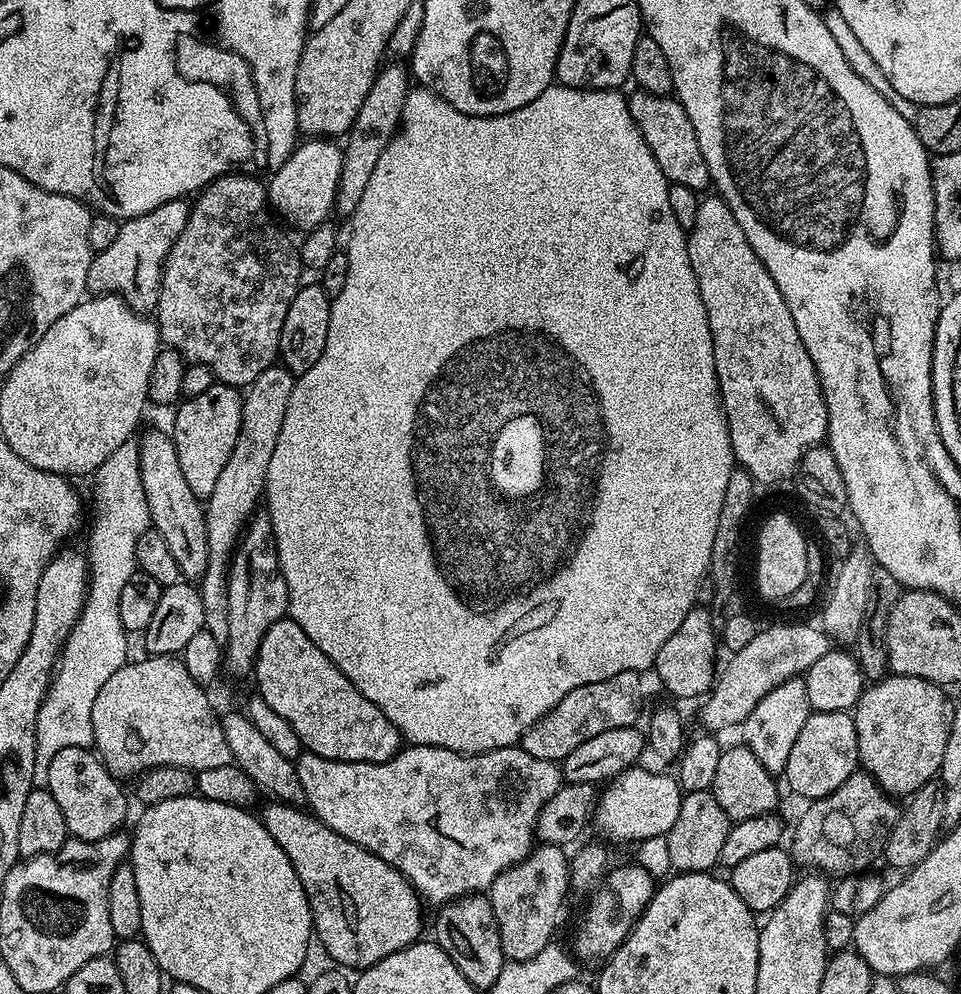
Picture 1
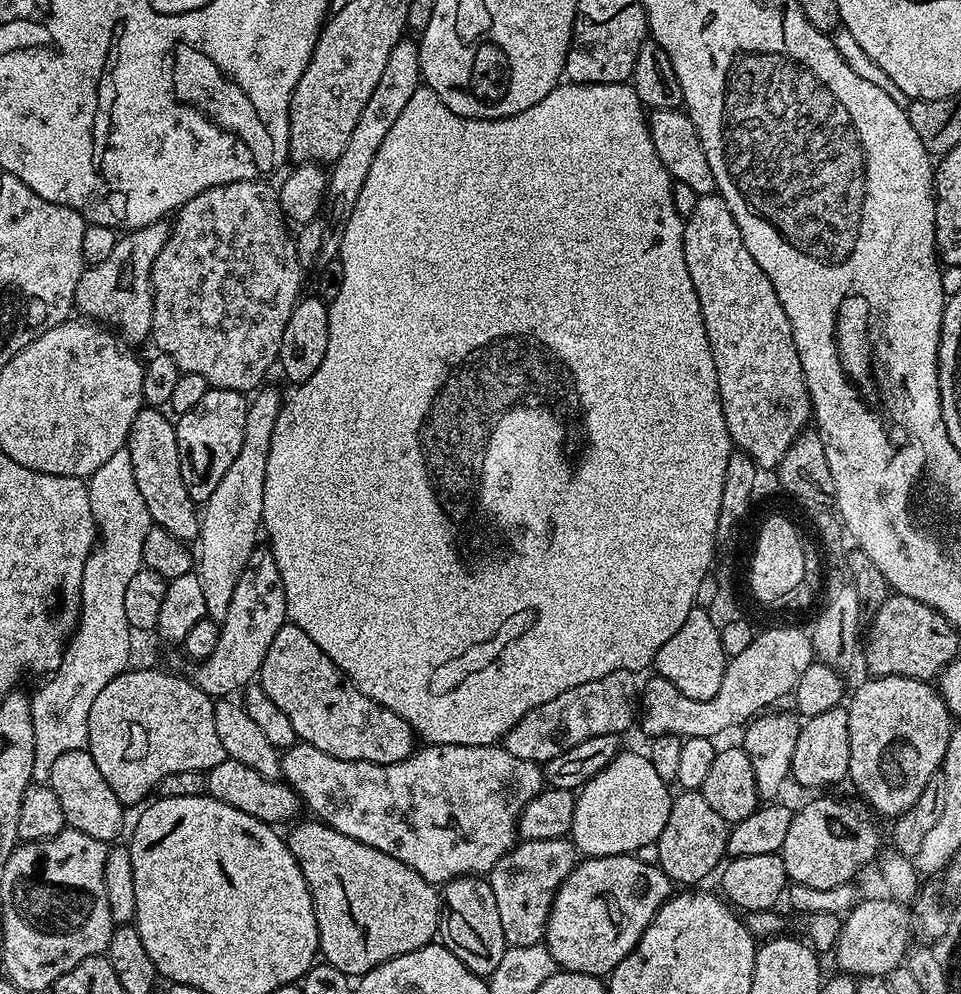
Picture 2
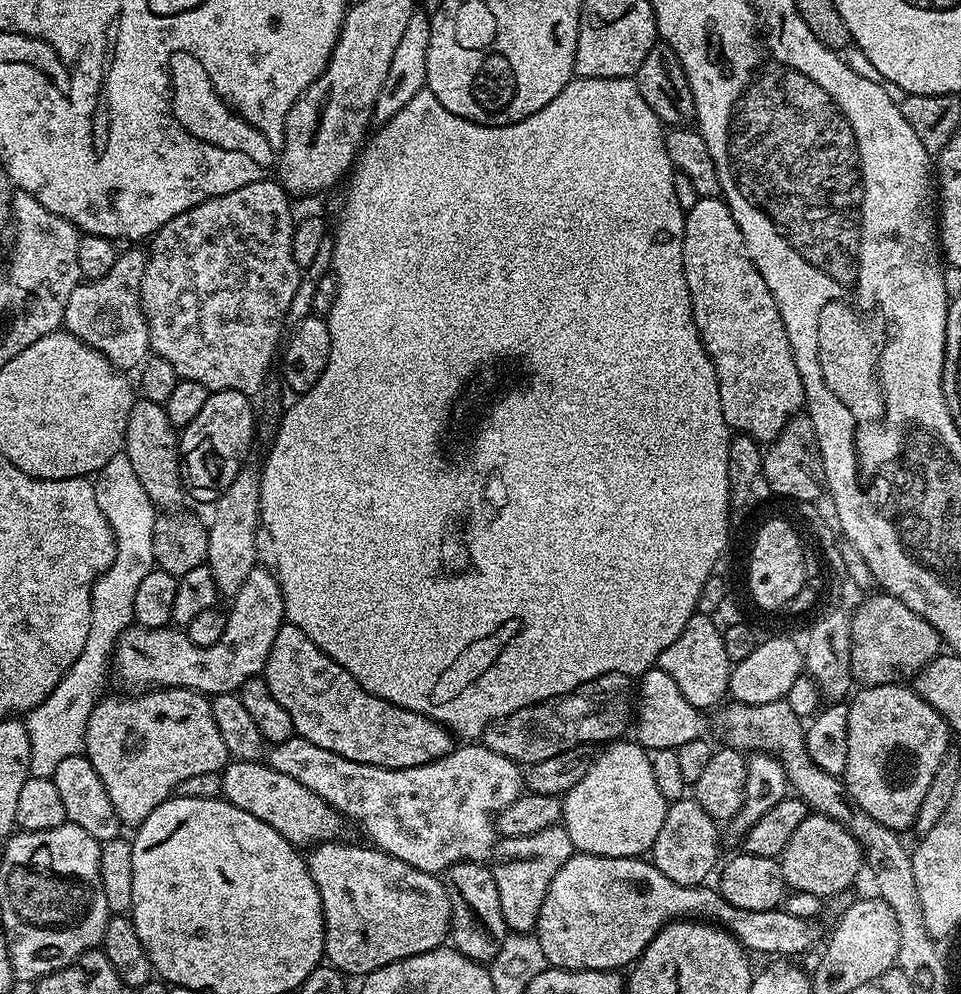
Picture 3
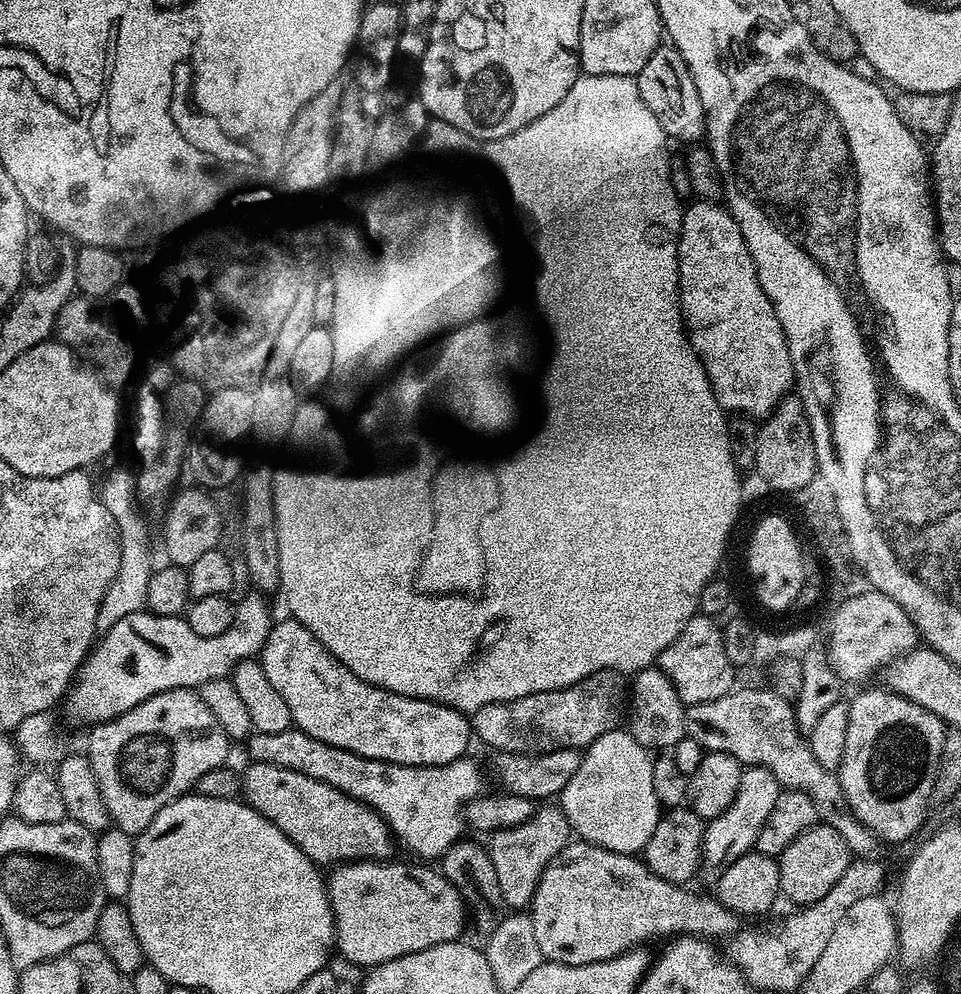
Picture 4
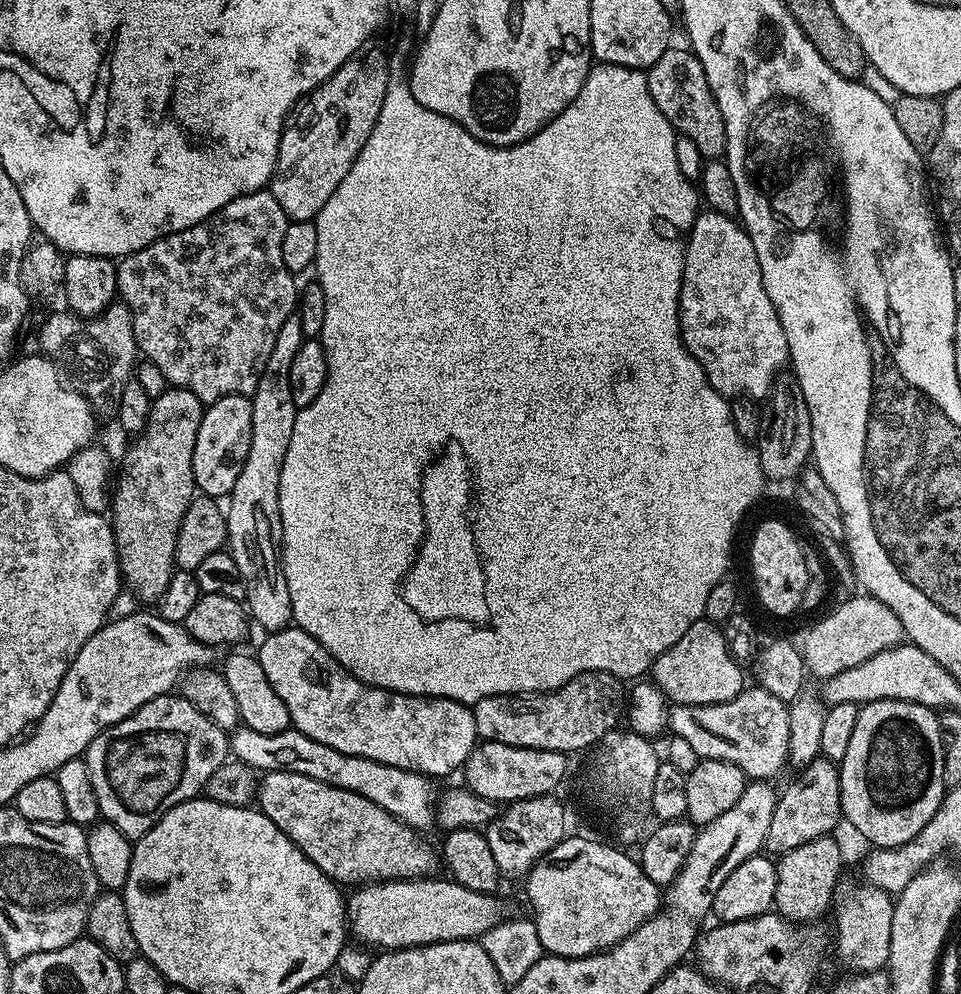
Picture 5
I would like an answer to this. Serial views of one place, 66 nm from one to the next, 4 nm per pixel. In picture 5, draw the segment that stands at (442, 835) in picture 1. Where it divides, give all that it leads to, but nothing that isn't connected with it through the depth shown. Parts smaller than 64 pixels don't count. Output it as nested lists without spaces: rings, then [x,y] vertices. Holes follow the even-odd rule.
[[[237,727],[230,736],[230,752],[235,759],[256,769],[257,773],[293,772],[306,774],[318,782],[333,784],[335,788],[345,788],[386,810],[394,818],[417,830],[433,827],[436,815],[438,792],[432,789],[433,781],[421,772],[402,770],[398,766],[386,766],[370,758],[358,758],[342,754],[322,742],[314,742],[306,734],[289,730],[282,734],[258,734],[258,730]]]

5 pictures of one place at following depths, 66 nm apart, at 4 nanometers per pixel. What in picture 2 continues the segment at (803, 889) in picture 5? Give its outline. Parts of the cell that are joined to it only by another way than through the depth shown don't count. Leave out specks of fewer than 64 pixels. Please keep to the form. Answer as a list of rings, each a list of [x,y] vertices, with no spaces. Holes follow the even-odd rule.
[[[820,794],[817,800],[812,800],[809,804],[804,804],[799,809],[798,807],[793,811],[792,821],[790,822],[790,830],[786,833],[786,842],[782,842],[780,847],[779,855],[782,858],[782,862],[786,866],[786,874],[788,875],[789,881],[793,885],[801,884],[804,888],[813,888],[816,892],[828,892],[831,888],[840,888],[852,875],[855,874],[859,868],[864,868],[868,863],[875,861],[877,859],[878,853],[881,851],[882,843],[880,844],[880,832],[876,829],[876,824],[872,819],[874,819],[874,813],[863,800],[859,798],[853,798],[852,801],[848,800],[835,800],[834,797],[828,796],[832,794]]]

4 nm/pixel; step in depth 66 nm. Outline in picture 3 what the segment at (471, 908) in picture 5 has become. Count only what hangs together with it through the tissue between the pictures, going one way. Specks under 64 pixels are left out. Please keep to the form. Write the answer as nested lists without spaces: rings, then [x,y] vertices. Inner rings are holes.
[[[326,840],[322,844],[317,844],[311,849],[312,853],[307,853],[306,859],[310,878],[314,878],[314,886],[318,886],[318,898],[322,898],[322,914],[324,915],[324,955],[327,963],[343,972],[345,977],[363,978],[370,975],[374,970],[382,966],[390,966],[390,962],[398,962],[402,958],[410,958],[414,954],[426,954],[426,950],[434,950],[445,943],[452,926],[452,911],[450,910],[450,898],[444,889],[444,881],[439,875],[423,872],[406,862],[402,858],[394,858],[388,852],[381,852],[375,846],[363,848],[360,844],[340,844],[336,840]]]

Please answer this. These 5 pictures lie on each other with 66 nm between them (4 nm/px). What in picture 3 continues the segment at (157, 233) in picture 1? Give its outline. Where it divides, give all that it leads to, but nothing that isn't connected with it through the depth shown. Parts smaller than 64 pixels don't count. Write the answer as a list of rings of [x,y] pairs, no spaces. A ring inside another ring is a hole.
[[[132,246],[129,252],[121,251],[116,257],[110,272],[97,280],[84,280],[74,286],[70,293],[70,302],[66,302],[66,314],[63,327],[70,334],[74,334],[82,342],[86,342],[94,350],[103,354],[112,365],[121,370],[139,369],[150,355],[150,341],[148,338],[148,323],[140,305],[140,279],[148,261],[143,247]]]

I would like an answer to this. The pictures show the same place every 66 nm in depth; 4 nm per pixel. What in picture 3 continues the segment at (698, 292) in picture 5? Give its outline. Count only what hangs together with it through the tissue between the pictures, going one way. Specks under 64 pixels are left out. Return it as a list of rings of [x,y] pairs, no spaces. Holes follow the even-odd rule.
[[[702,196],[698,202],[694,202],[692,208],[685,211],[682,266],[686,274],[686,286],[690,290],[692,317],[698,326],[700,341],[716,371],[722,414],[729,429],[753,436],[761,442],[776,440],[788,419],[805,407],[804,387],[794,362],[782,314],[778,314],[778,302],[774,302],[774,294],[770,294],[766,278],[758,274],[754,262],[749,258],[742,230],[738,230],[738,222],[734,222],[734,214],[723,199]]]

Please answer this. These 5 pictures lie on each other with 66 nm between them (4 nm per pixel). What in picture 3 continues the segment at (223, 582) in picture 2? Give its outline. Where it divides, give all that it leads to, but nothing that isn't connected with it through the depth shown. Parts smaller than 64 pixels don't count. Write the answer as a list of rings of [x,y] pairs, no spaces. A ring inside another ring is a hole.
[[[251,464],[241,468],[234,482],[226,491],[219,493],[212,520],[208,522],[206,563],[214,574],[217,591],[226,598],[235,596],[245,584],[248,574],[256,567],[256,546],[262,524],[260,518],[260,473]]]

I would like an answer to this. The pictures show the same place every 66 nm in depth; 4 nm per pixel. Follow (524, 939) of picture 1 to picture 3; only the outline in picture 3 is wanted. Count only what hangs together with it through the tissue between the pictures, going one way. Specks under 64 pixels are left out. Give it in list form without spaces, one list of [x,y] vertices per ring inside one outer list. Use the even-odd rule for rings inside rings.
[[[560,824],[538,830],[538,834],[526,834],[524,838],[505,836],[497,839],[490,867],[494,882],[498,882],[498,903],[502,905],[502,918],[509,933],[531,933],[535,929],[542,902],[546,900],[546,890],[550,890],[554,874],[558,874],[562,862],[566,862],[573,851],[570,834],[566,834]]]

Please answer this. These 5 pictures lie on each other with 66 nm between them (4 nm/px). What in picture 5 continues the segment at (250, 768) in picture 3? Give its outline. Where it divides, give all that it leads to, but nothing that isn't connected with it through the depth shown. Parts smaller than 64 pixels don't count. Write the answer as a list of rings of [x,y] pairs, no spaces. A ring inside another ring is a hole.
[[[263,773],[258,780],[258,808],[337,885],[422,880],[435,873],[436,864],[438,868],[437,849],[435,852],[417,829],[350,790],[318,782],[306,774]]]

